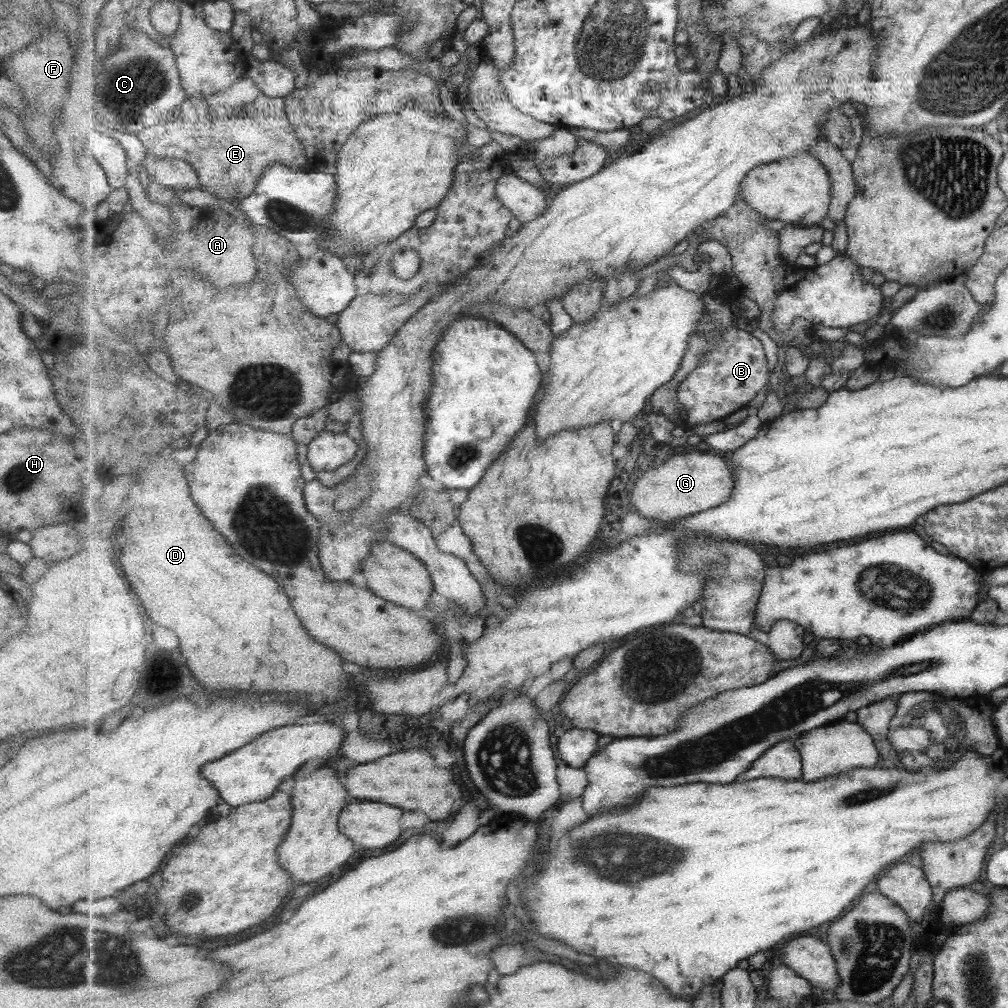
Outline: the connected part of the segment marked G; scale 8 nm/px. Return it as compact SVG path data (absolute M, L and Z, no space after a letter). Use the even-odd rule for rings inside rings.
M679 451L641 475L632 489L633 505L649 518L667 522L681 520L729 502L736 485L733 472L728 456L714 451L688 454Z

